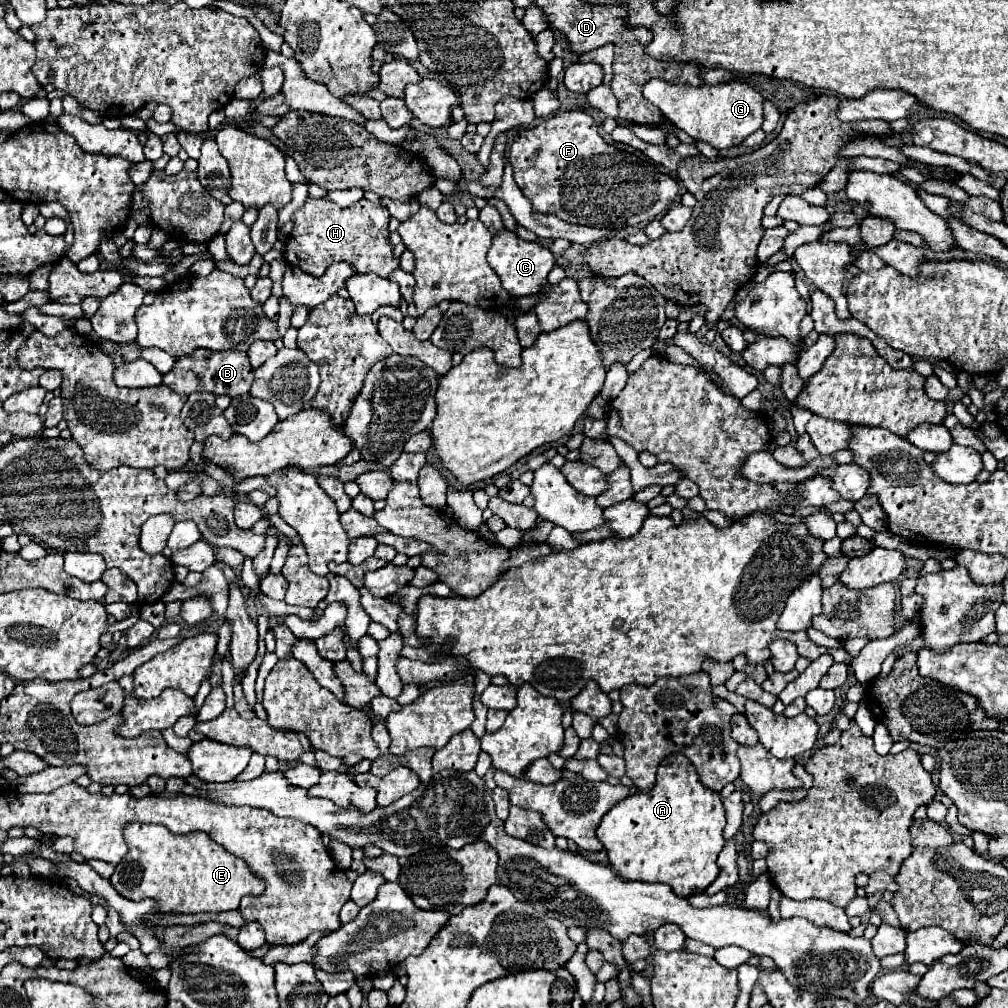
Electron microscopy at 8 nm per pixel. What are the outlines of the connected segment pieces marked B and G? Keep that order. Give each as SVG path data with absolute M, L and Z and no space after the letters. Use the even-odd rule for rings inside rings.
M199 348L199 352L195 350L193 356L177 358L175 368L167 376L163 376L163 384L169 386L173 392L187 394L187 396L193 392L211 392L215 396L225 394L229 398L235 398L249 392L253 384L253 368L245 352L239 352L239 350L211 352L211 350Z
M651 80L645 90L643 96L655 104L663 116L675 124L679 130L687 132L689 136L693 136L695 140L703 140L707 144L711 144L717 150L725 150L731 146L741 144L749 134L753 134L755 130L761 128L763 124L763 98L761 94L751 88L745 82L725 82L725 84L717 84L717 86L675 86L675 84L667 84L663 80Z

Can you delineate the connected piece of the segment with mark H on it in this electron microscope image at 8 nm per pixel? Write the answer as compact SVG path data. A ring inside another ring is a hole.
M307 198L291 216L293 230L285 242L285 262L311 276L323 276L333 262L347 262L357 274L375 272L387 278L399 268L399 258L393 256L393 246L389 242L389 218L385 206L365 198L349 208L339 208L327 198Z

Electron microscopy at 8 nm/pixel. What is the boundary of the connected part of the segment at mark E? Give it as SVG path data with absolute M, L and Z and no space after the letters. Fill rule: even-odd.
M133 822L125 828L125 840L129 844L129 852L119 866L115 866L115 872L111 876L113 888L127 900L155 900L157 912L161 914L195 914L195 912L227 912L237 910L239 902L245 894L263 894L265 884L255 874L251 874L249 866L225 852L211 836L205 832L193 832L193 834L171 834L167 828L159 824L139 824Z

